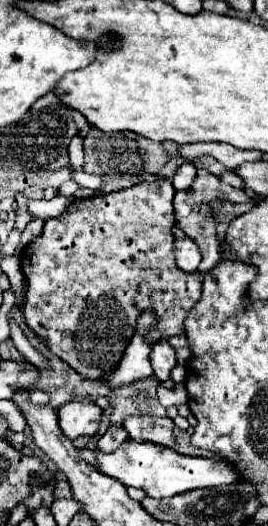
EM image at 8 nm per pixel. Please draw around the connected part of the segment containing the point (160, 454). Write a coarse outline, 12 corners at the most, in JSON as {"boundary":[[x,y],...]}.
{"boundary":[[127,440],[97,468],[149,498],[235,484],[223,460]]}

